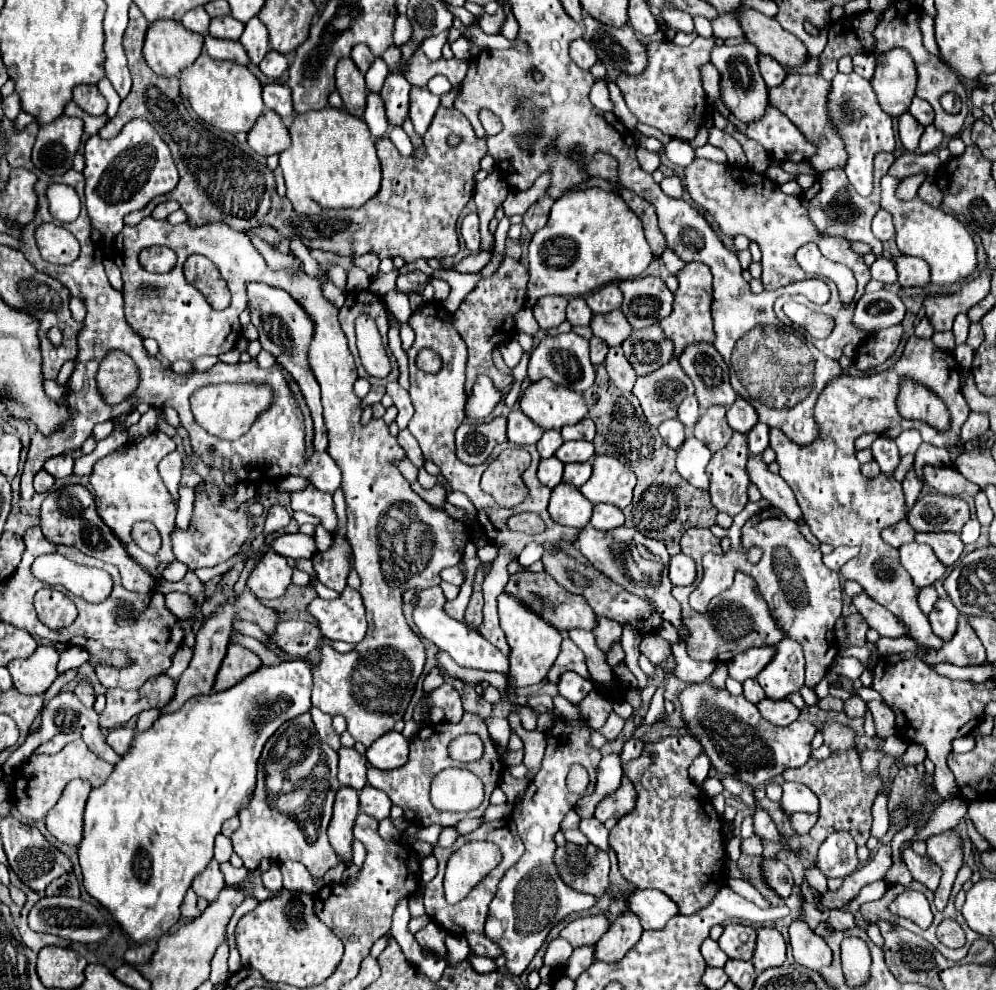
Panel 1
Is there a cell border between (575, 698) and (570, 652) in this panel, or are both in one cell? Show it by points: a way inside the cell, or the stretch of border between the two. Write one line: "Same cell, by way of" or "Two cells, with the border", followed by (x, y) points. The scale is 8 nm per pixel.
Two cells, with the border (558, 686), (561, 675), (572, 671), (592, 682), (594, 688)

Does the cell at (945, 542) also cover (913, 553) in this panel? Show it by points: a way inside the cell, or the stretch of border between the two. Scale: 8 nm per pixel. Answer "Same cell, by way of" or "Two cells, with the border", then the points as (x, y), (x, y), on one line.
Two cells, with the border (914, 540), (917, 543), (928, 545), (935, 552), (935, 555), (937, 555), (939, 561), (941, 561), (943, 565), (946, 565), (946, 568)

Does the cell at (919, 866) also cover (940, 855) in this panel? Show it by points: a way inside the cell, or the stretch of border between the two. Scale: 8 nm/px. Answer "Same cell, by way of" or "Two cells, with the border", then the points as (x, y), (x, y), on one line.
Two cells, with the border (926, 856), (933, 863), (935, 863), (935, 865), (938, 865), (942, 871), (939, 886), (937, 887), (937, 890), (934, 892)

